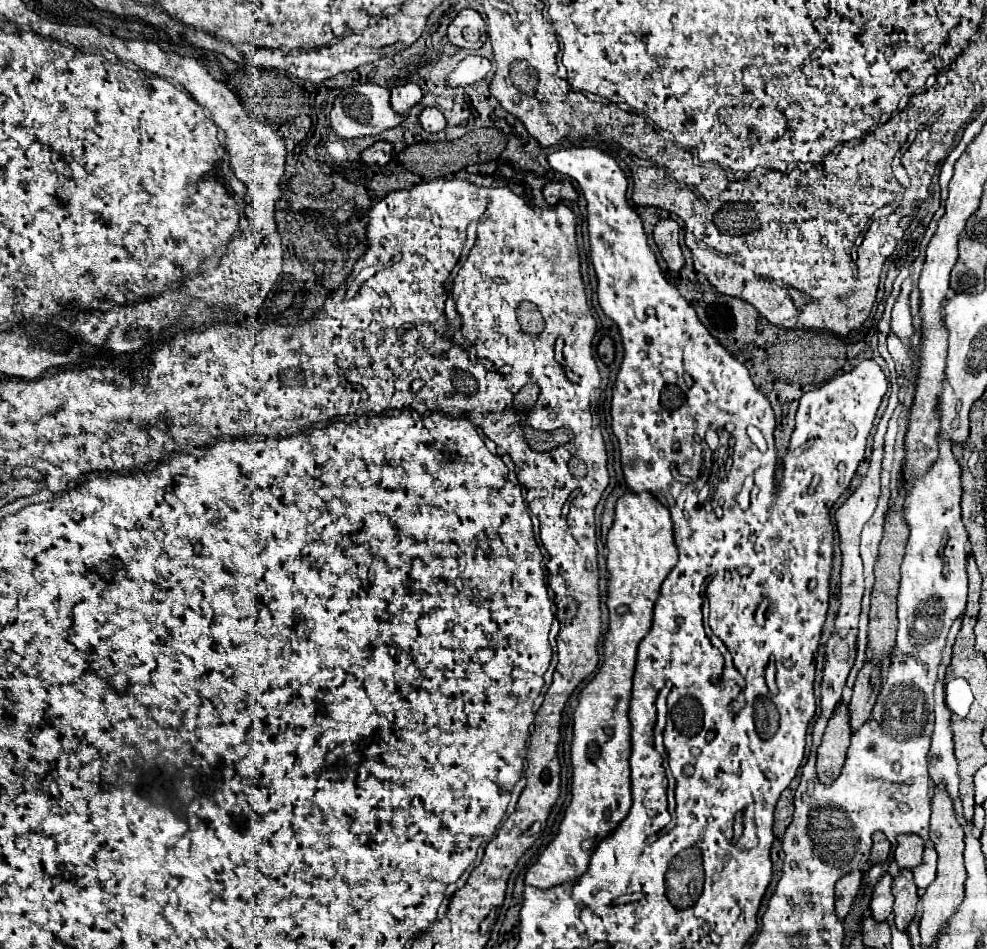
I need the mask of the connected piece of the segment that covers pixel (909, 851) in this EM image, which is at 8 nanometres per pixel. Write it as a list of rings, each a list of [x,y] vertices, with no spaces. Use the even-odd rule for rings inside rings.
[[[899,835],[897,837],[897,849],[895,849],[895,861],[901,869],[915,869],[921,865],[923,859],[923,839],[917,835]]]

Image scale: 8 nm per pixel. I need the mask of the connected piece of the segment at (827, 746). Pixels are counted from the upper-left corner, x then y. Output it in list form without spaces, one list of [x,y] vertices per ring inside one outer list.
[[[841,703],[829,719],[823,741],[817,749],[817,777],[821,785],[833,785],[839,777],[845,763],[845,753],[849,749],[849,739],[849,709]]]

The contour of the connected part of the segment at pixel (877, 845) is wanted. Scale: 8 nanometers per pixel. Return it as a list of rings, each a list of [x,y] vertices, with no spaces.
[[[875,833],[873,835],[873,847],[871,847],[871,857],[869,857],[869,865],[879,865],[885,863],[891,851],[891,843],[887,841],[887,837],[883,833]]]

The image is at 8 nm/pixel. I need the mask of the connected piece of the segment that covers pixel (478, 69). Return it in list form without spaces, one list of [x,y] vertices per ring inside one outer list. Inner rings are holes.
[[[469,55],[465,57],[449,75],[449,85],[469,85],[477,79],[483,79],[491,69],[491,63],[487,57],[479,57],[479,55]]]

